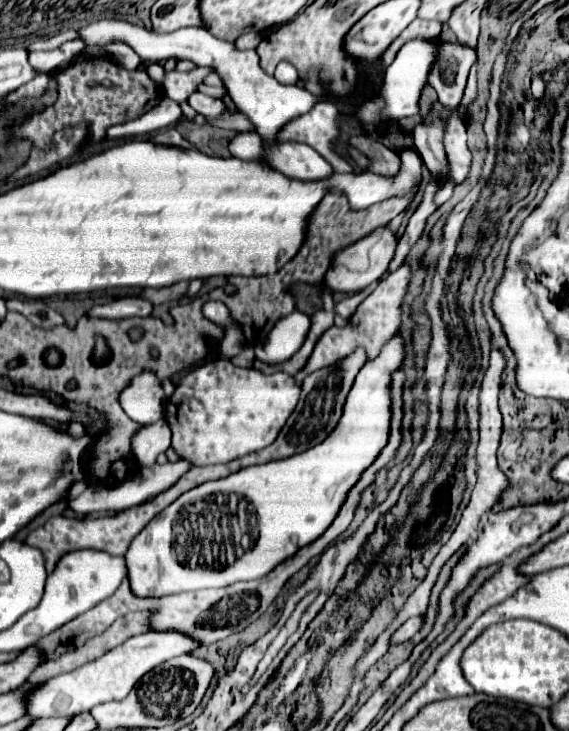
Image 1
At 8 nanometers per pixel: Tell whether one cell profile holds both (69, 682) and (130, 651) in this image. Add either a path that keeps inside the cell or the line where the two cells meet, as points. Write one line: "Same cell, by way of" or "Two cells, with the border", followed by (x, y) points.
Same cell, by way of (103, 679)

